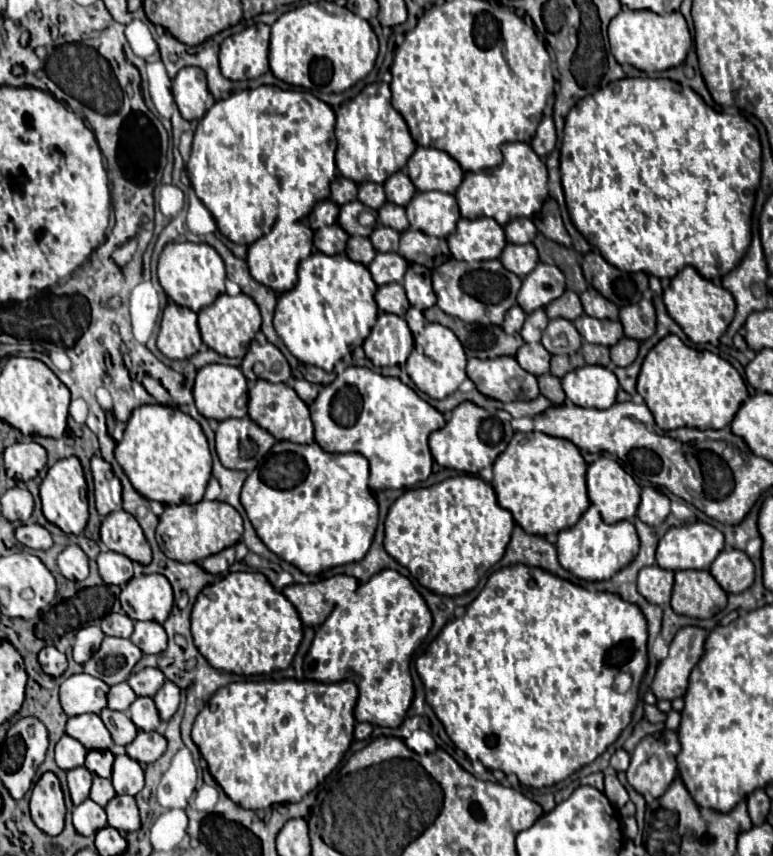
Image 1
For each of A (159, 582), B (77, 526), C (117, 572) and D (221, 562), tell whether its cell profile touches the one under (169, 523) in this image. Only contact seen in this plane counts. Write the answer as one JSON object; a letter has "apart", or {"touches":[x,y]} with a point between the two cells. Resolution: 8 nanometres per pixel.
{"A":"apart","B":"apart","C":"apart","D":{"touches":[217,553]}}

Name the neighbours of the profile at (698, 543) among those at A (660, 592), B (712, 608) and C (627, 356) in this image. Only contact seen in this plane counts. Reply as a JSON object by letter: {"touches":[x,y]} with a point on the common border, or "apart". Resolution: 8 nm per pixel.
{"A":{"touches":[664,569]},"B":{"touches":[692,568]},"C":"apart"}

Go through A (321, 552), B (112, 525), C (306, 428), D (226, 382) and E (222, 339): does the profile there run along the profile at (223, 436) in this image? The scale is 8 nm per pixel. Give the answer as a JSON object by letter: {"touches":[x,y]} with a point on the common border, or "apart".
{"A":{"touches":[262,459]},"B":"apart","C":{"touches":[262,427]},"D":{"touches":[231,417]},"E":"apart"}

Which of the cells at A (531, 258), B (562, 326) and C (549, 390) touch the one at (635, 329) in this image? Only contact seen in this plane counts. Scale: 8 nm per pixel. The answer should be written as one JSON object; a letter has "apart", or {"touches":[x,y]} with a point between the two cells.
{"A":"apart","B":"apart","C":"apart"}

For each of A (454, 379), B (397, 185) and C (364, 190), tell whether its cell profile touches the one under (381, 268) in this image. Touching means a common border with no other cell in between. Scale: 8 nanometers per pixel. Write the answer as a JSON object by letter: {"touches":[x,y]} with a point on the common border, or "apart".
{"A":"apart","B":"apart","C":"apart"}

